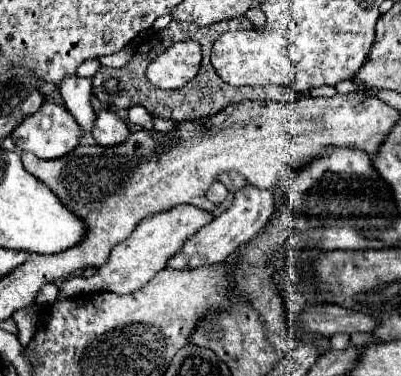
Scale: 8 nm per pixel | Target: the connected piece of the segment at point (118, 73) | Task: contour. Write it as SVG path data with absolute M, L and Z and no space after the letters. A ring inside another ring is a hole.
M229 18L225 22L213 24L209 28L199 28L197 24L185 24L185 22L169 22L169 26L161 32L157 32L153 38L149 38L147 42L143 42L135 56L131 58L131 62L123 68L109 68L109 66L101 66L99 72L93 76L93 92L101 102L113 104L117 108L131 108L131 106L145 106L151 114L165 118L165 120L173 120L173 122L185 122L185 120L197 120L197 118L205 118L205 116L213 116L215 112L219 112L221 108L225 108L227 104L235 104L235 102L243 102L243 100L295 100L297 96L289 90L289 88L281 88L281 86L265 86L265 88L251 88L251 86L243 86L243 88L231 88L227 82L223 82L215 68L211 66L209 54L211 54L211 46L213 42L223 34L223 32L231 32L231 30L245 30L245 28L253 28L251 22L247 18ZM195 38L201 42L201 50L203 50L203 62L201 62L201 70L199 76L195 76L189 84L185 84L185 88L179 90L161 90L155 88L153 84L149 84L149 80L145 78L145 68L149 64L149 60L153 60L159 52L163 52L165 48L169 48L173 42L179 40L189 40ZM105 80L117 80L119 82L119 92L109 94L103 84Z

